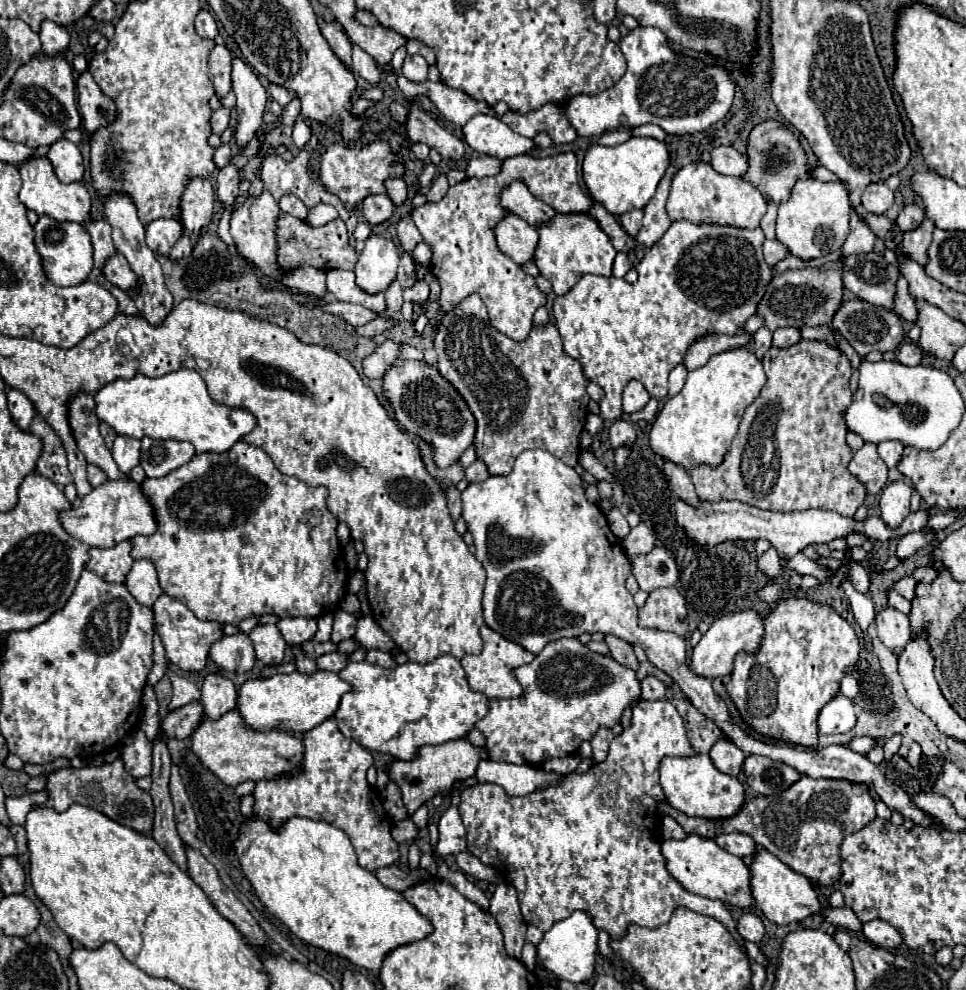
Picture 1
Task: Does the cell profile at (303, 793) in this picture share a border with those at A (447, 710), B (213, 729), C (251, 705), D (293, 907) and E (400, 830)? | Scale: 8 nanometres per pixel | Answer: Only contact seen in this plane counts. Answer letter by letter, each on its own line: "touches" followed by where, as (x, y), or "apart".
A: touches (351, 737)
B: touches (288, 773)
C: touches (317, 724)
D: touches (323, 821)
E: touches (391, 834)

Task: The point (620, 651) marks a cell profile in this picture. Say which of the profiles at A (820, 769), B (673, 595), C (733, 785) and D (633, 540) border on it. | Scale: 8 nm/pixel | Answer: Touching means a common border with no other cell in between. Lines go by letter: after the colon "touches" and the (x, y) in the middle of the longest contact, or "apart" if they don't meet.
A: touches (620, 638)
B: apart
C: apart
D: apart

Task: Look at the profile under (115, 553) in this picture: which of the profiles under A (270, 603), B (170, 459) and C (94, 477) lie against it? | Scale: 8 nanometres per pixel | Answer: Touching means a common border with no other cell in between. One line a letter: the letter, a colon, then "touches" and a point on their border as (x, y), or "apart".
A: touches (131, 550)
B: apart
C: apart

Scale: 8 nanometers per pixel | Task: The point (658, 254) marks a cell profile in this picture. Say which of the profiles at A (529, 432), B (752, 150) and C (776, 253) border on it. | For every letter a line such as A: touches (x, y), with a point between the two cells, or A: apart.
A: touches (571, 355)
B: apart
C: touches (763, 255)

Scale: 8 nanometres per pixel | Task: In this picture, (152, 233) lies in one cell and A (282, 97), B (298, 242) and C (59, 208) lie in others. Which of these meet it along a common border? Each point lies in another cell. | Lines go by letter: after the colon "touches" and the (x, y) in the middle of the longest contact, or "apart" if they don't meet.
A: apart
B: apart
C: apart

